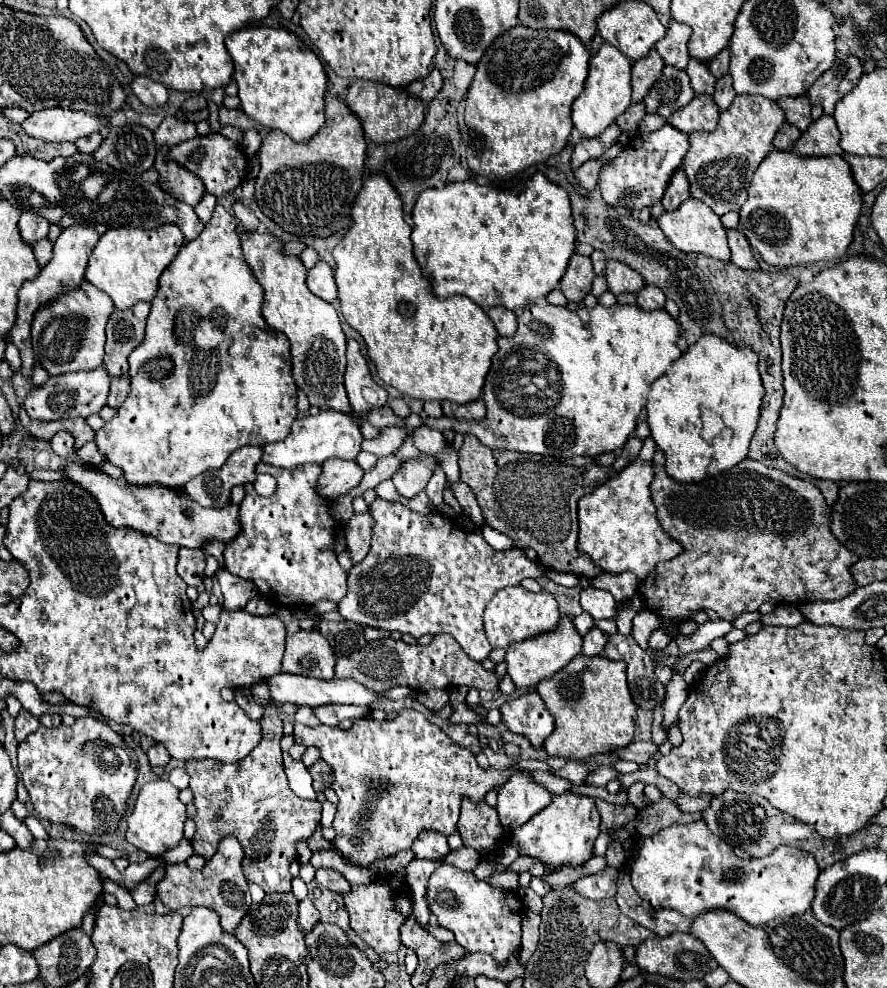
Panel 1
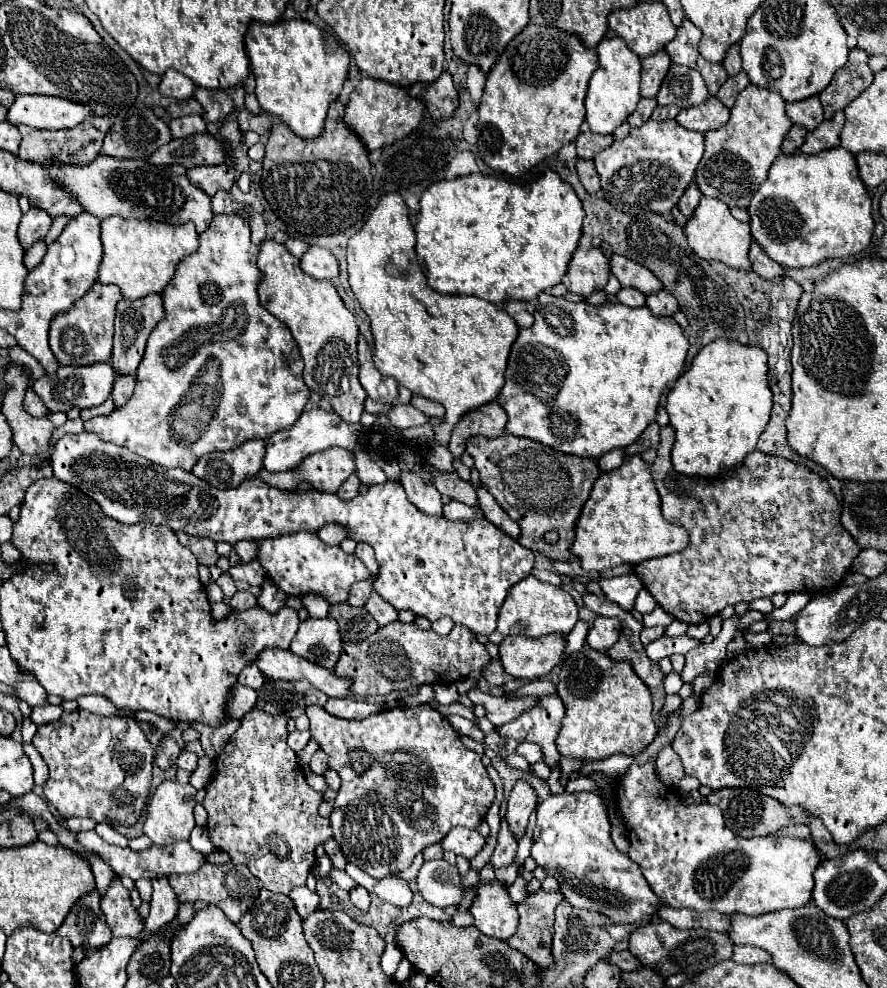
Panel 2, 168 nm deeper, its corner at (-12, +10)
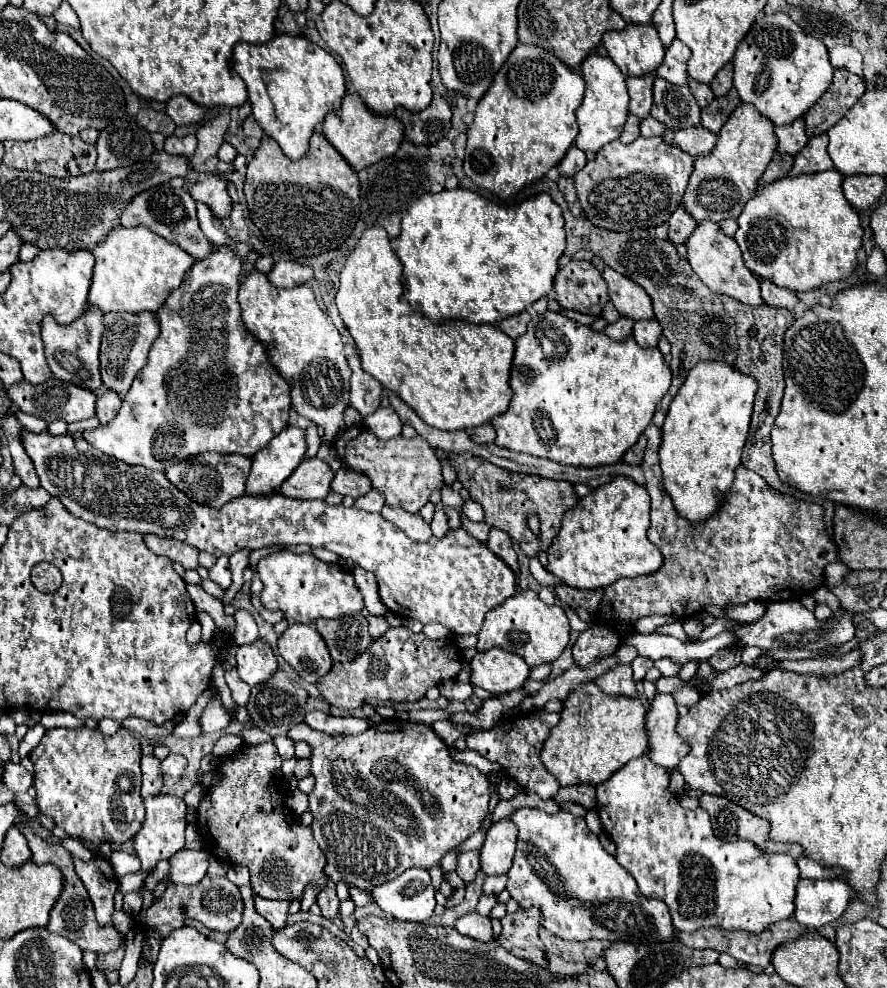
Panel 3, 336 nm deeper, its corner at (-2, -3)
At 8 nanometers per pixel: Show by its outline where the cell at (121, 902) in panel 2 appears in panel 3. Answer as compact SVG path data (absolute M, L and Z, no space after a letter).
M73 856L75 862L75 872L85 884L93 906L95 906L95 916L101 924L111 924L111 914L113 914L113 896L119 888L119 878L113 872L113 866L109 860L101 856L93 856L89 862L83 862Z

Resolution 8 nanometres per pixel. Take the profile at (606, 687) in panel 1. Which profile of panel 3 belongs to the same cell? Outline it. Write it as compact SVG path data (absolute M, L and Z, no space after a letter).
M581 684L565 700L559 724L549 732L539 758L561 786L601 784L629 760L645 754L647 734L643 728L645 708L637 698L605 694L597 684Z

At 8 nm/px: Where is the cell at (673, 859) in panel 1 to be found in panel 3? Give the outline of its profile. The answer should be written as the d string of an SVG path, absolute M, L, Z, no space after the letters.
M641 756L617 770L607 782L597 786L597 810L605 832L615 840L615 858L635 878L643 896L667 902L673 926L679 932L695 932L709 926L723 930L745 930L761 934L771 924L793 916L795 886L799 882L799 868L787 854L765 854L751 842L721 842L711 830L711 820L705 808L685 810L679 798L669 794L669 772L653 766L649 758Z

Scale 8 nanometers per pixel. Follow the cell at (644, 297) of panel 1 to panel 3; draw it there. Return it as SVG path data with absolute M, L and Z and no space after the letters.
M655 318L637 322L633 326L633 338L641 348L653 348L653 346L657 346L657 342L661 338L661 324Z

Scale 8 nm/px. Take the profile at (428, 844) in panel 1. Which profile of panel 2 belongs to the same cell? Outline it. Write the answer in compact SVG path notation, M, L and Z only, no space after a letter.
M451 829L447 837L443 837L441 847L443 851L453 851L457 855L465 855L467 859L473 859L481 847L485 845L485 837L481 837L475 829Z

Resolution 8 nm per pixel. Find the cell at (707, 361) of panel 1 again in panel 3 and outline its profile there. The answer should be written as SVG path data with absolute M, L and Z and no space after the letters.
M699 362L689 374L677 396L673 398L665 424L663 442L659 448L659 462L663 470L663 488L669 492L677 514L689 522L705 522L723 504L727 490L733 484L735 468L741 464L741 448L747 440L751 422L753 400L757 392L757 380L753 376L737 372L723 362Z

